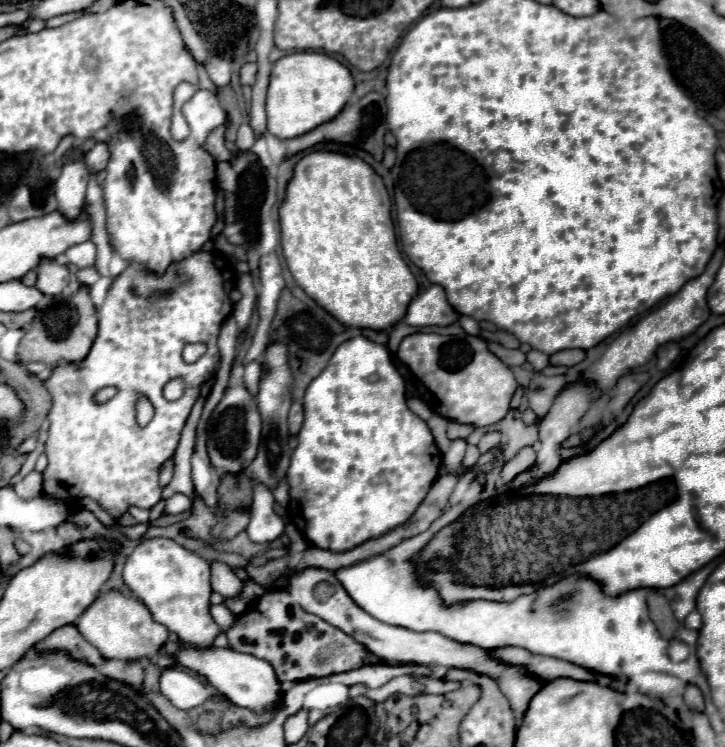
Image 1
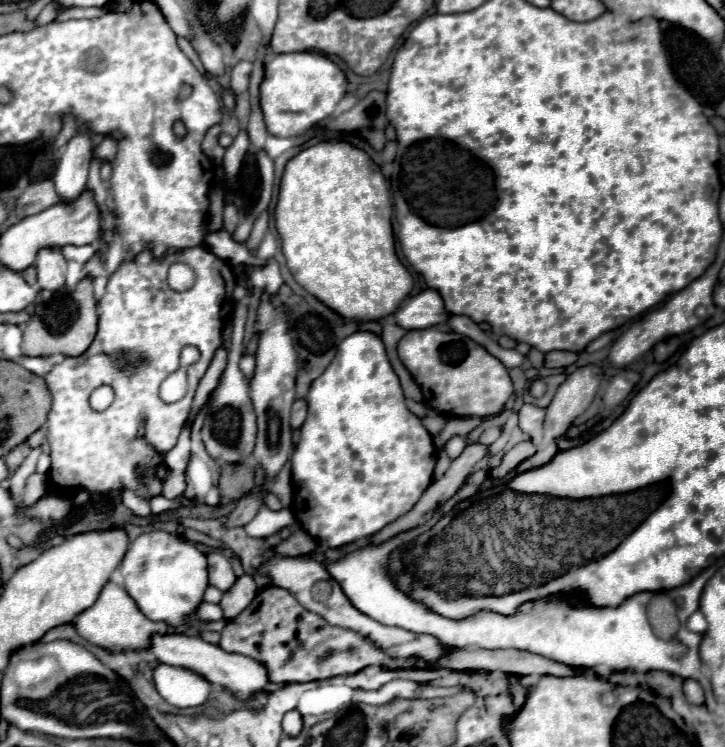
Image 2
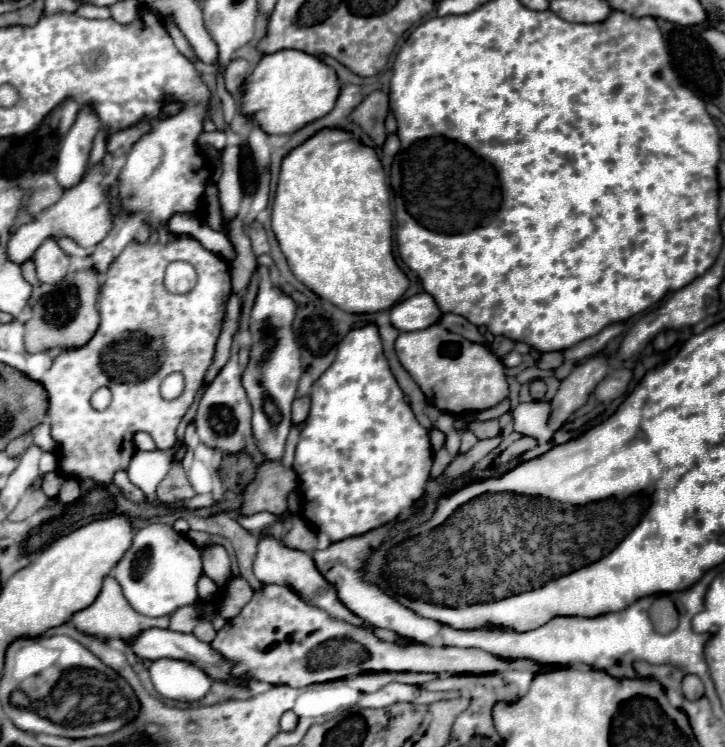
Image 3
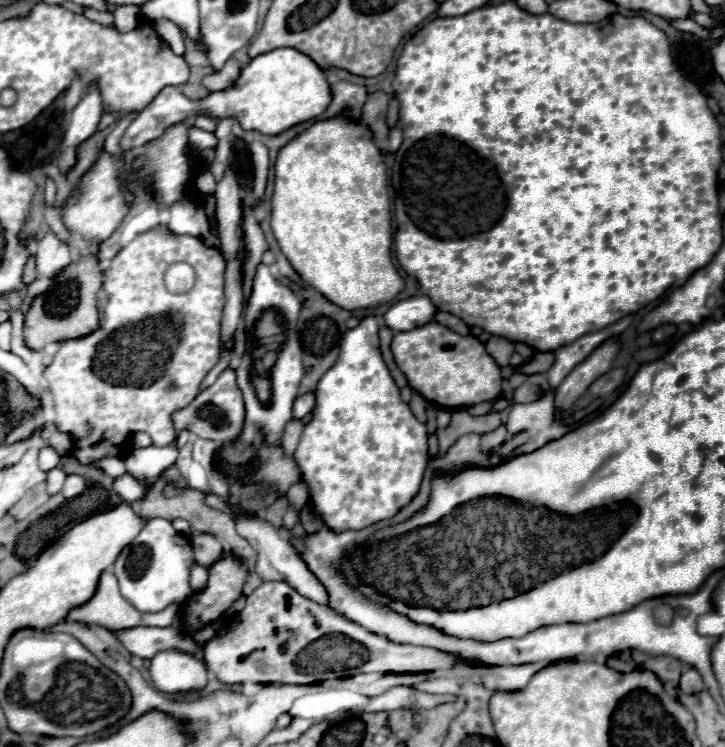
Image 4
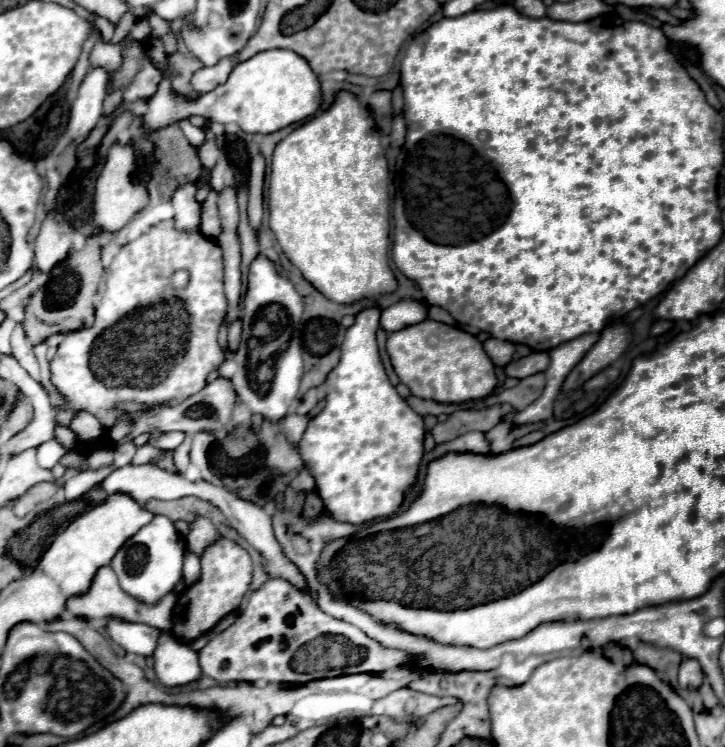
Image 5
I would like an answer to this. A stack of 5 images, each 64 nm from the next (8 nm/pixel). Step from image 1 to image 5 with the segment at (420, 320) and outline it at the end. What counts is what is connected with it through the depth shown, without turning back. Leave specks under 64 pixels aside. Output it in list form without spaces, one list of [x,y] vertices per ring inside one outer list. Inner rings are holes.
[[[400,300],[382,312],[380,326],[392,334],[392,332],[398,332],[412,324],[418,324],[420,320],[426,320],[426,318],[428,318],[428,302]]]

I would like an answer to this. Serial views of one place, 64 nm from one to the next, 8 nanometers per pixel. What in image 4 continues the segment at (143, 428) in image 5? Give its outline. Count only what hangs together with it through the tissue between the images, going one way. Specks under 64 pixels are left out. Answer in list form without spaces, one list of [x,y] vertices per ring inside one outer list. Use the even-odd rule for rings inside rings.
[[[226,368],[210,388],[206,388],[192,400],[190,406],[186,406],[174,414],[174,426],[176,426],[176,430],[190,430],[198,438],[214,440],[220,444],[232,444],[242,434],[244,418],[246,418],[244,398],[236,384],[236,372],[232,368]]]

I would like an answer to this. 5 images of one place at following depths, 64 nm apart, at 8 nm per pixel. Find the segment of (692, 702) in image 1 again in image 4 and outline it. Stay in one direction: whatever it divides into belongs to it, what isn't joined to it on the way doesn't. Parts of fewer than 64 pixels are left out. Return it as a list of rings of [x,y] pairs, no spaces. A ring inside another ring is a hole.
[[[688,668],[680,678],[680,690],[684,694],[698,694],[704,690],[704,682],[694,668]]]

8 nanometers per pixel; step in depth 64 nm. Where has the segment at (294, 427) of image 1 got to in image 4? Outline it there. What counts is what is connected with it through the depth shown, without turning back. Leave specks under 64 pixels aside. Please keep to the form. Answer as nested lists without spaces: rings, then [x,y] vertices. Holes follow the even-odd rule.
[[[304,394],[304,396],[298,396],[294,400],[294,418],[302,420],[304,416],[308,416],[314,408],[314,394]]]

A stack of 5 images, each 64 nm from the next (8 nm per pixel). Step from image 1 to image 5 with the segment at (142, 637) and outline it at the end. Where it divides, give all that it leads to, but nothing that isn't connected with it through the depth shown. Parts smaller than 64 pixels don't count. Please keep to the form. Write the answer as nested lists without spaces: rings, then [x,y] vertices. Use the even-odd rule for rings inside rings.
[[[104,566],[98,570],[98,574],[94,576],[94,582],[90,586],[90,590],[84,594],[84,596],[74,596],[68,600],[66,604],[66,610],[72,614],[72,616],[78,616],[78,618],[86,618],[86,620],[92,620],[92,618],[98,618],[98,620],[110,620],[110,618],[116,618],[116,620],[124,620],[124,622],[140,622],[140,624],[148,624],[148,626],[154,626],[154,628],[162,628],[162,630],[170,630],[172,628],[172,610],[174,610],[174,604],[176,604],[176,594],[168,594],[164,596],[162,602],[158,602],[156,606],[146,606],[146,604],[140,604],[136,602],[132,596],[128,596],[118,580],[116,580],[116,574],[112,572],[110,566]]]

